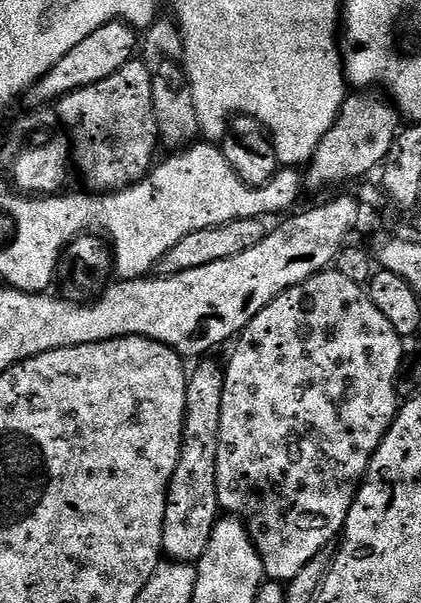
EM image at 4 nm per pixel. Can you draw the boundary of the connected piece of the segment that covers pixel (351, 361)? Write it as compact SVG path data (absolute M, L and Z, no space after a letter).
M327 269L300 285L290 287L264 309L260 309L260 313L256 313L242 334L237 336L233 347L230 363L225 364L224 405L220 409L220 445L216 457L218 505L227 516L241 519L246 524L246 532L262 558L265 578L270 581L289 581L296 577L296 573L300 573L300 569L304 569L304 565L308 565L308 561L312 561L312 557L316 557L316 553L327 550L331 546L329 543L333 544L346 526L346 518L370 468L372 457L400 410L397 383L400 383L398 370L401 372L404 367L404 339L396 333L396 329L392 329L392 325L388 325L380 309L372 305L370 292L363 284L348 281L348 277L336 269Z

